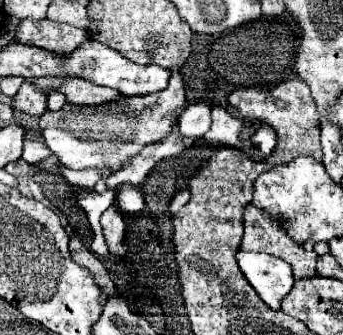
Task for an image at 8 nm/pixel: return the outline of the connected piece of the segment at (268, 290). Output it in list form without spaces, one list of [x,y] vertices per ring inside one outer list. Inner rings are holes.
[[[238,251],[236,261],[248,283],[260,295],[260,299],[270,309],[280,309],[282,299],[286,297],[286,293],[290,293],[294,285],[290,265],[274,255],[246,251]]]

